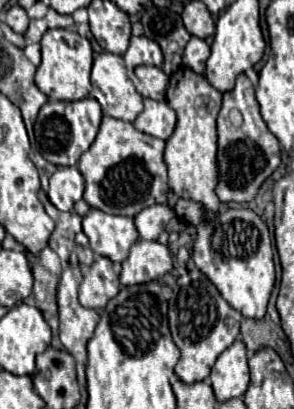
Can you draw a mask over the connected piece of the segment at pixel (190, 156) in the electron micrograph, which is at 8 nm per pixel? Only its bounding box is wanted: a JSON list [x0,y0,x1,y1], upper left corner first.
[165,67,221,219]

